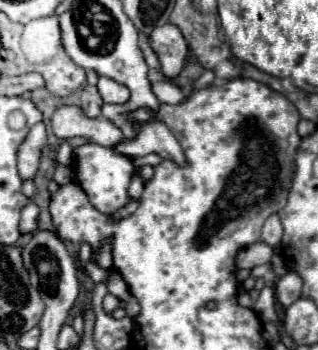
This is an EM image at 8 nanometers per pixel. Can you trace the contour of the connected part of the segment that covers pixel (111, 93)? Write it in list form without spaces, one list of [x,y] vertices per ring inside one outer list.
[[[98,77],[98,93],[100,97],[104,99],[104,103],[126,103],[130,99],[130,91],[116,83],[114,79],[108,79],[108,77]]]

